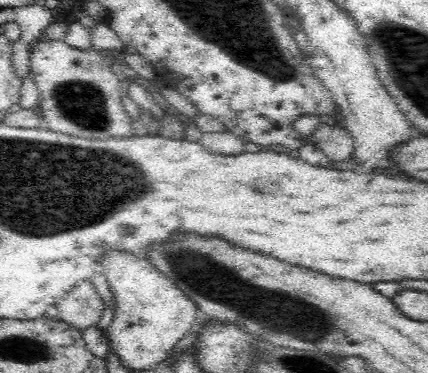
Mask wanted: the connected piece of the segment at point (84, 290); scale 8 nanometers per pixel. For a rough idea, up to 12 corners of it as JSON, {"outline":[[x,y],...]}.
{"outline":[[92,282],[58,298],[60,321],[97,328],[104,303]]}

